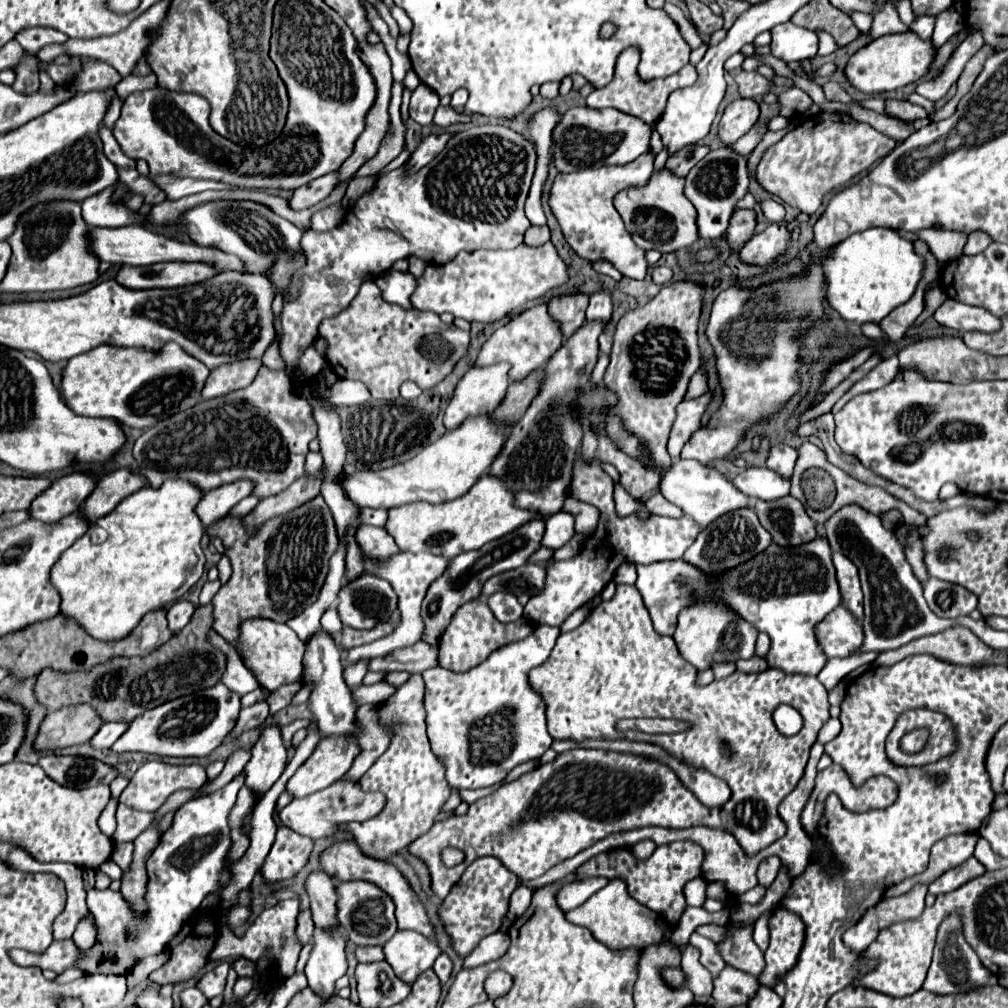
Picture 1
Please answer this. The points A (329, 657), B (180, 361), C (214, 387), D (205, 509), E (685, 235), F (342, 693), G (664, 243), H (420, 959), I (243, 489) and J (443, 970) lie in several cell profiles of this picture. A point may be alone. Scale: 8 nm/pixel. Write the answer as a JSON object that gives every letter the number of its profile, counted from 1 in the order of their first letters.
{"A":1,"B":2,"C":3,"D":4,"E":5,"F":1,"G":5,"H":6,"I":4,"J":7}

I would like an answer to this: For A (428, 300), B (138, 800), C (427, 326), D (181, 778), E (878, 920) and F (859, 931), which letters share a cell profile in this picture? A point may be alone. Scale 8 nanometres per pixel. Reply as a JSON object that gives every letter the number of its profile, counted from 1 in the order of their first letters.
{"A":1,"B":2,"C":3,"D":2,"E":4,"F":4}

